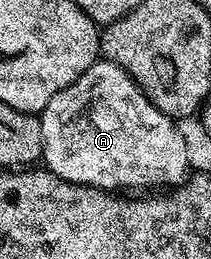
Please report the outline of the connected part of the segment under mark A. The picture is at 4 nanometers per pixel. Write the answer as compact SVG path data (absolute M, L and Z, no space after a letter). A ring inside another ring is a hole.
M98 59L94 65L87 67L87 71L83 71L83 75L79 75L79 79L75 79L75 83L71 83L63 91L59 91L59 95L55 95L51 99L51 103L47 103L47 107L39 116L43 127L43 151L41 154L44 168L54 173L59 179L69 181L73 185L86 185L92 189L106 191L121 191L117 189L161 189L157 191L165 191L168 190L165 189L168 185L184 186L190 176L191 168L187 159L187 148L183 135L177 129L177 121L163 111L159 111L159 107L153 105L148 95L133 82L133 77L127 71L120 69L113 61Z

